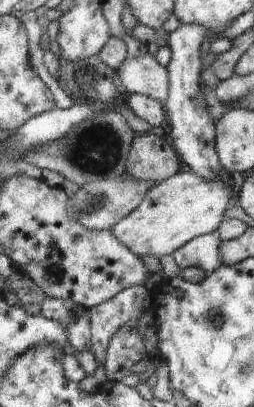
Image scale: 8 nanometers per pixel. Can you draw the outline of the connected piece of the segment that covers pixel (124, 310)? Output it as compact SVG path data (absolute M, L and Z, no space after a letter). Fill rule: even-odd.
M129 285L113 298L86 309L90 326L88 351L97 364L102 364L109 339L117 329L126 327L131 330L137 326L147 292L143 285Z

